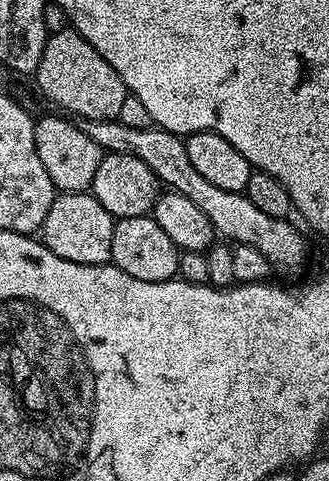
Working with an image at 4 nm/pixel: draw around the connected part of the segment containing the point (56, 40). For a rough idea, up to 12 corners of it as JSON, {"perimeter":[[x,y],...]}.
{"perimeter":[[72,29],[46,38],[35,72],[54,108],[117,119],[119,73]]}

